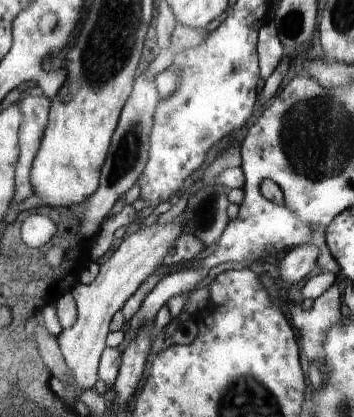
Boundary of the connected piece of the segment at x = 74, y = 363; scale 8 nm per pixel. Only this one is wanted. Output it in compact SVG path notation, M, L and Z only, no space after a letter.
M181 216L173 223L153 226L129 232L114 247L109 260L100 265L100 273L92 284L73 285L70 294L77 305L77 320L70 329L64 329L57 337L69 378L78 389L94 389L100 378L101 356L104 354L109 326L113 316L123 308L125 302L137 291L140 285L163 263L170 251L172 242L182 234L184 225Z

